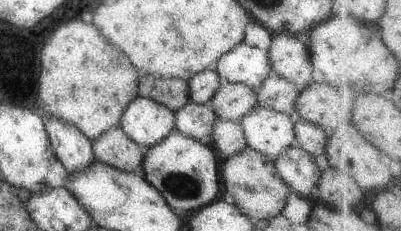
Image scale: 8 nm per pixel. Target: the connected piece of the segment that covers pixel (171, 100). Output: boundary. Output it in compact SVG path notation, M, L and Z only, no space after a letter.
M140 77L139 95L165 105L173 112L189 102L188 84L183 79L172 77Z

